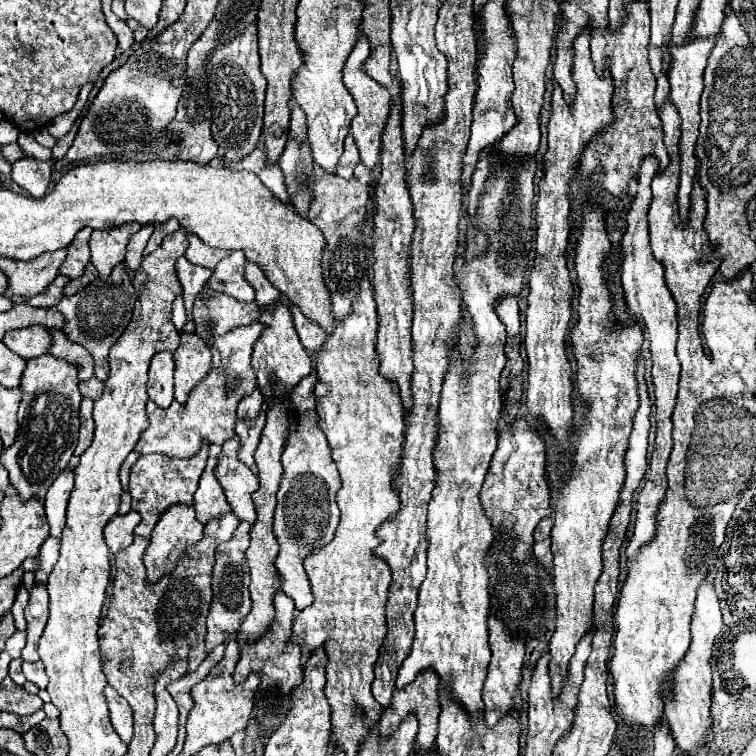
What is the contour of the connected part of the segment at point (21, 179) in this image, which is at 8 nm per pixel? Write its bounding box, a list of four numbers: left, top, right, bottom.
[13,156,55,198]

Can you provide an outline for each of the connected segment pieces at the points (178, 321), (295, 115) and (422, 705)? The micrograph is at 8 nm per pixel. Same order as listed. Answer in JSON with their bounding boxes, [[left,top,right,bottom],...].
[[173,296,187,332],[289,106,307,142],[377,668,441,754]]

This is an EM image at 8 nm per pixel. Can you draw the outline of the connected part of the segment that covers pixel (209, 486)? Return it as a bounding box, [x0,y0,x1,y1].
[195,456,231,524]

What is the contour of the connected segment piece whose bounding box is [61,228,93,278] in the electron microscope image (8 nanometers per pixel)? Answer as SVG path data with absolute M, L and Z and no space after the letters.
M83 228L75 238L73 242L69 244L69 252L67 252L67 258L61 266L61 274L63 276L69 276L69 278L79 278L89 262L89 236L91 236L91 228Z

